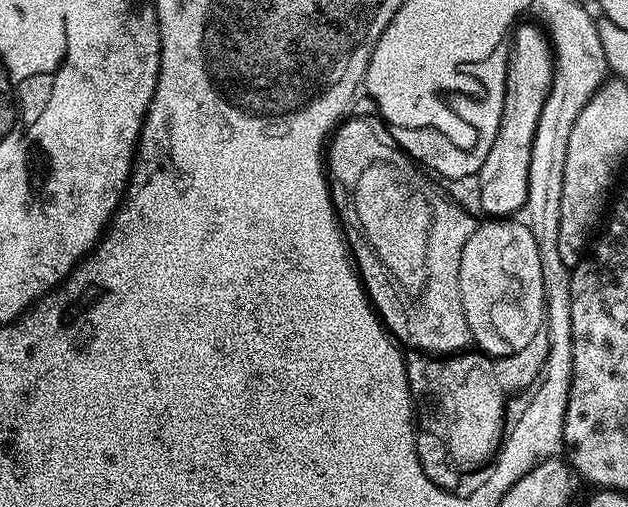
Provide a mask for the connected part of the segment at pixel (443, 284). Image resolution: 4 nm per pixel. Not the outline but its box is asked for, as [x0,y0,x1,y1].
[325,118,477,357]

